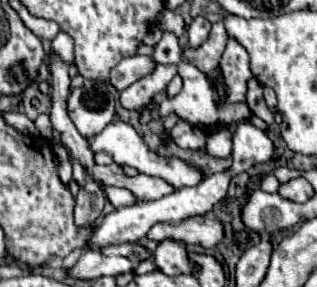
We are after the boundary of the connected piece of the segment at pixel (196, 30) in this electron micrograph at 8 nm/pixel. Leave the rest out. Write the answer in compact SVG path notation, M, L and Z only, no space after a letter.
M196 16L188 26L190 46L200 46L206 40L208 32L210 32L210 22L204 16Z

